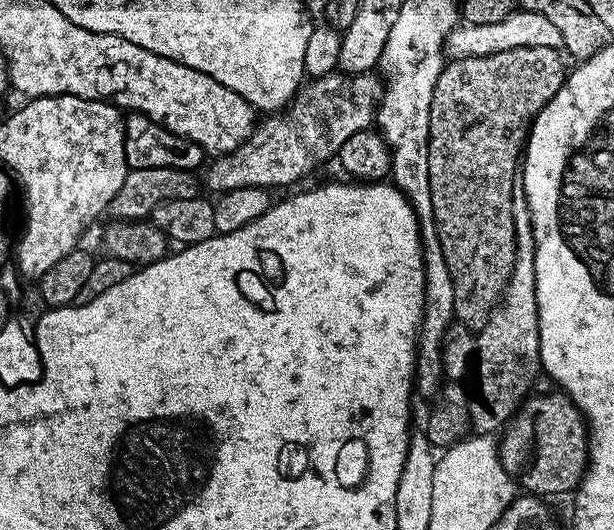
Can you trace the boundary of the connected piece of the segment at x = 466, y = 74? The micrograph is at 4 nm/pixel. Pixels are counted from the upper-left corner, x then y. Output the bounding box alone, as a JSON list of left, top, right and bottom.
[429,47,565,331]

